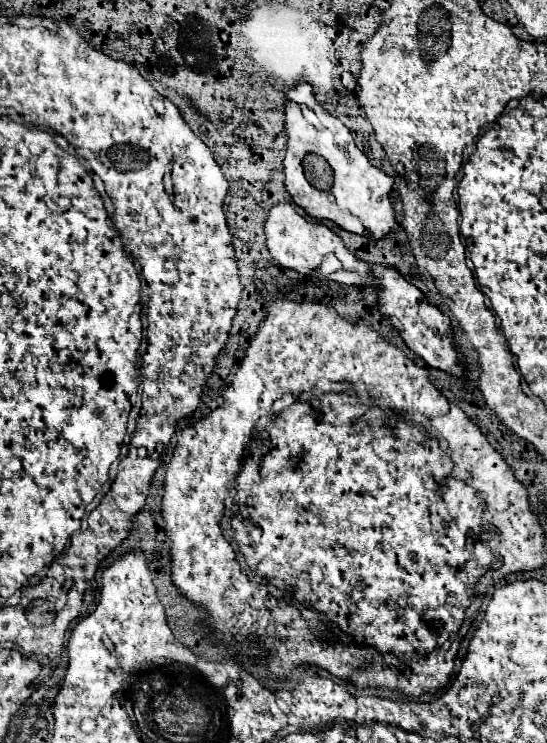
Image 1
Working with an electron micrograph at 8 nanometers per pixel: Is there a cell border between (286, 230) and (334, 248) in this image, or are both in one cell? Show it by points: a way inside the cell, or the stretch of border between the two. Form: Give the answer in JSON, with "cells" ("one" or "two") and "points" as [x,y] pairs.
{"cells":"one","points":[[310,242]]}

